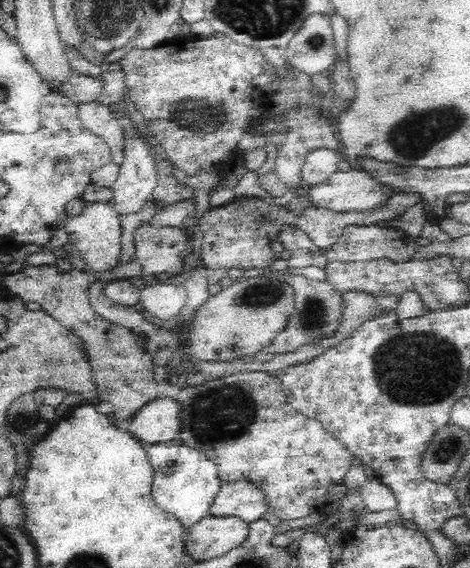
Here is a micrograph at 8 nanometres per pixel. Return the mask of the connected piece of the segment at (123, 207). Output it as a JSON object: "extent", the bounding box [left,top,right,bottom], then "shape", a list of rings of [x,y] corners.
{"extent":[112,116,157,214],"shape":[[[125,116],[118,118],[126,136],[124,162],[120,164],[120,176],[112,188],[114,207],[119,214],[138,211],[142,201],[151,193],[157,174],[142,140],[131,134],[131,124]]]}

